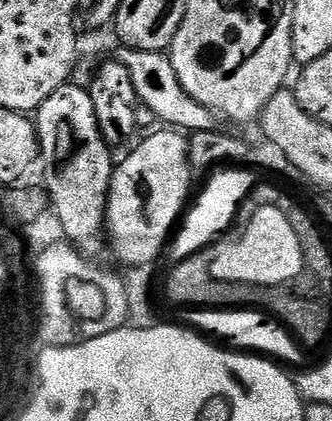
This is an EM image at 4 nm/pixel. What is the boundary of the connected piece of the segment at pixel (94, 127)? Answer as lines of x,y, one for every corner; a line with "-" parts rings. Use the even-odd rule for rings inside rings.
67,84
49,97
35,112
36,131
39,137
40,158
45,165
45,185
48,202
55,209
63,224
65,239
72,243
80,254
88,258
96,258
103,247
105,249
105,222
107,211
107,193
111,187
112,173
115,168
112,150
100,131
100,125
95,115
95,107
88,93
83,87

